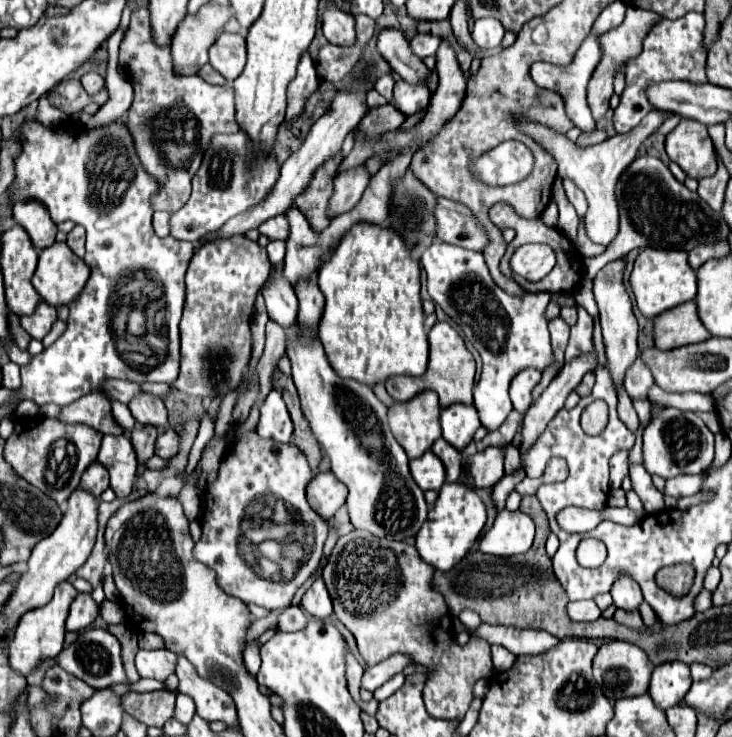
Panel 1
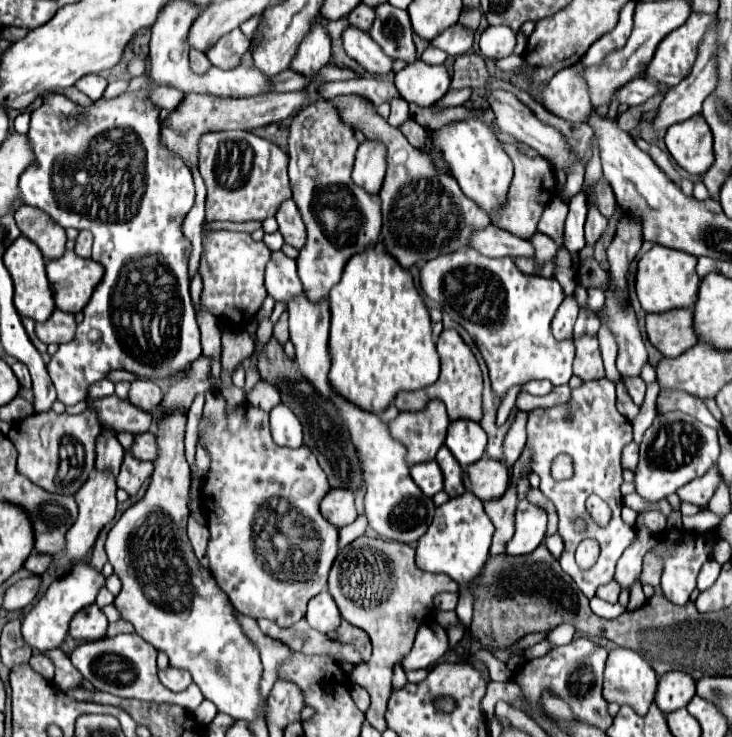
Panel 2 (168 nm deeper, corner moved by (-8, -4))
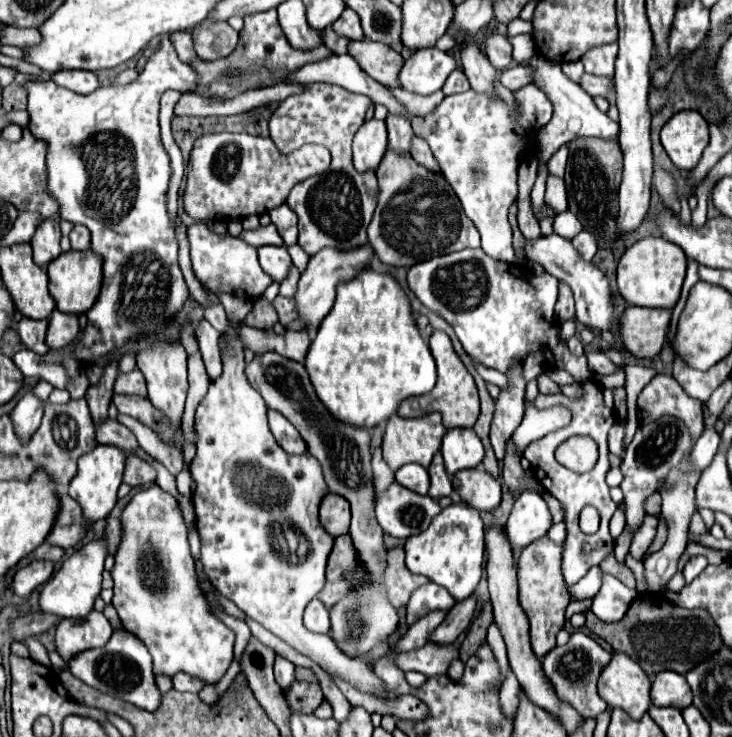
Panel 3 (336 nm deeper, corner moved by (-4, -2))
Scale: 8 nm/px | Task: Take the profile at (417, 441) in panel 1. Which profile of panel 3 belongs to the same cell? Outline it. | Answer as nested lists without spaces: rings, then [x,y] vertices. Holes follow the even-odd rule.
[[[394,413],[386,423],[386,433],[384,433],[384,441],[382,441],[384,461],[388,463],[388,467],[392,471],[400,469],[406,463],[418,463],[422,467],[428,467],[432,457],[440,451],[440,441],[442,441],[444,433],[446,433],[446,429],[442,425],[440,413],[430,413],[420,419],[402,419]]]

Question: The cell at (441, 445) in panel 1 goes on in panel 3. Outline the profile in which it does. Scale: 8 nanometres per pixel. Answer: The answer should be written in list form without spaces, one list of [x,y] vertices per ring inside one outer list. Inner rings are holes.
[[[436,453],[430,467],[428,467],[428,473],[430,473],[430,489],[428,489],[428,495],[434,497],[434,499],[440,499],[440,497],[446,497],[452,493],[452,481],[444,469],[444,463],[442,463],[442,455]]]

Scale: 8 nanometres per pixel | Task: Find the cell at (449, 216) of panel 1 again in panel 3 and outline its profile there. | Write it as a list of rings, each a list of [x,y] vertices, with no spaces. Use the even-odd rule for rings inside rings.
[[[552,233],[548,237],[536,239],[534,243],[526,241],[526,255],[528,255],[528,259],[538,261],[556,279],[566,281],[572,287],[574,299],[576,299],[576,319],[582,325],[586,325],[594,331],[610,331],[610,325],[612,325],[612,291],[610,291],[608,279],[598,267],[580,259],[578,251],[572,247],[572,243],[568,239]]]

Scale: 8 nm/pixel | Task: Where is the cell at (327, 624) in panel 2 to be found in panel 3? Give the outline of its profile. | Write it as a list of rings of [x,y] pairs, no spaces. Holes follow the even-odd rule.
[[[312,599],[304,613],[304,625],[312,633],[330,633],[330,617],[328,609],[322,605],[322,601]]]

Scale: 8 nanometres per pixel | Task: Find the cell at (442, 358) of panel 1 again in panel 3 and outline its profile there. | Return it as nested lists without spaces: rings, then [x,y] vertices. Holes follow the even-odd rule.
[[[434,331],[430,337],[430,351],[432,357],[436,361],[438,367],[438,381],[436,387],[420,397],[410,397],[406,399],[400,407],[398,407],[398,415],[404,419],[412,419],[412,417],[422,417],[428,415],[432,411],[438,411],[442,415],[442,423],[446,429],[454,429],[454,427],[474,427],[476,417],[480,413],[480,401],[478,401],[478,391],[474,385],[472,375],[466,371],[464,363],[460,361],[460,357],[456,355],[450,337],[444,331]]]

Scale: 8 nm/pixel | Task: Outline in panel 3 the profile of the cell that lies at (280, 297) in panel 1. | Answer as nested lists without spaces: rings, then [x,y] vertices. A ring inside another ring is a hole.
[[[264,245],[258,249],[258,259],[260,259],[260,265],[262,269],[274,279],[274,281],[282,281],[286,279],[288,275],[288,267],[292,265],[292,259],[286,251],[284,245],[278,245],[278,247],[270,247],[270,245]]]

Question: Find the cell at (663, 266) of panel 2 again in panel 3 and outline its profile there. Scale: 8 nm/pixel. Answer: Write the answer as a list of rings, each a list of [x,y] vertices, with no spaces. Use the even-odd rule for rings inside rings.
[[[644,237],[628,247],[618,263],[618,291],[630,305],[672,309],[680,297],[686,275],[686,255],[662,237]]]

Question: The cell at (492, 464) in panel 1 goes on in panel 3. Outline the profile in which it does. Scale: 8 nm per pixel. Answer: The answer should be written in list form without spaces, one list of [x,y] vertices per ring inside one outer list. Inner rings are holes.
[[[482,467],[458,471],[452,485],[460,499],[478,511],[494,511],[500,505],[500,483]]]

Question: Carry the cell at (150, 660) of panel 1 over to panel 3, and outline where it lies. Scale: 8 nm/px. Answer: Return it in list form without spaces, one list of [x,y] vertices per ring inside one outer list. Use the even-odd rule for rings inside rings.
[[[176,673],[172,677],[174,681],[174,689],[176,691],[190,691],[190,693],[198,693],[204,687],[204,681],[200,681],[198,677],[186,675],[186,673]]]

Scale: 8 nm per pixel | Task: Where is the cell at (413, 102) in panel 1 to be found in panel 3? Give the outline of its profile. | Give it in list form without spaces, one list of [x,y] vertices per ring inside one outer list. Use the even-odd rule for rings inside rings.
[[[436,47],[418,49],[406,59],[400,71],[400,83],[404,89],[420,95],[430,95],[442,89],[448,75],[456,69],[456,61],[450,53],[444,53]]]

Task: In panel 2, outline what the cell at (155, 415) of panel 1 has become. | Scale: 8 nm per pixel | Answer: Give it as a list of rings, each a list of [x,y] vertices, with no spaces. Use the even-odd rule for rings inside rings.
[[[138,379],[130,387],[130,403],[134,407],[140,407],[142,411],[152,413],[162,403],[162,399],[164,399],[164,393],[154,381]]]

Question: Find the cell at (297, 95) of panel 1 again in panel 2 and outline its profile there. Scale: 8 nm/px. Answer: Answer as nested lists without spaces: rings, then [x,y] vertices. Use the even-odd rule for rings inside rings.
[[[316,23],[308,33],[308,37],[300,43],[300,49],[292,59],[290,69],[296,71],[298,75],[304,75],[306,79],[312,79],[328,63],[328,59],[330,59],[330,37],[320,27],[320,23]]]

